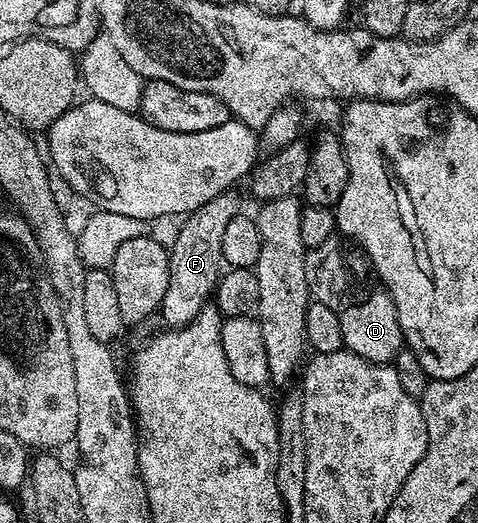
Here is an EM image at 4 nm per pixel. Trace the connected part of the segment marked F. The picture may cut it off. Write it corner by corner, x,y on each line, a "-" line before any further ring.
235,193
220,194
214,200
202,204
183,219
176,239
170,242
168,263
170,264
170,284
162,300
158,314
164,317
164,326
179,328
186,326
198,316
198,312
213,297
216,284
222,273
222,236
226,224
234,220
241,209

